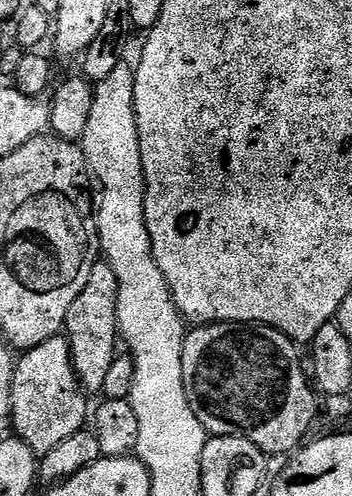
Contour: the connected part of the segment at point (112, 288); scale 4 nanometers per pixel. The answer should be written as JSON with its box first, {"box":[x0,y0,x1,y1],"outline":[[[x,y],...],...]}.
{"box":[65,262,121,392],"outline":[[[95,262],[85,289],[81,289],[81,297],[77,297],[77,301],[73,301],[73,305],[67,310],[65,324],[65,338],[71,345],[71,360],[75,366],[75,375],[84,392],[102,392],[105,377],[115,360],[117,354],[115,346],[120,346],[121,343],[117,317],[118,300],[117,273],[113,273],[107,262]]]}

